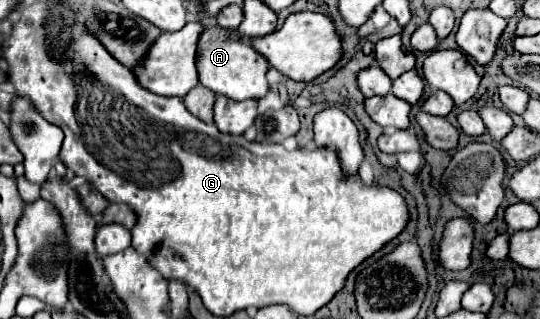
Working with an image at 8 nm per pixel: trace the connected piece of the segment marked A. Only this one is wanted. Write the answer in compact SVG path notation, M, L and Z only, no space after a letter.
M219 25L203 27L199 35L199 53L197 53L197 67L199 67L199 83L211 89L217 95L227 95L229 99L243 101L243 99L261 99L269 85L267 85L267 69L269 63L263 59L255 47L247 39L241 39L235 31L223 31Z

